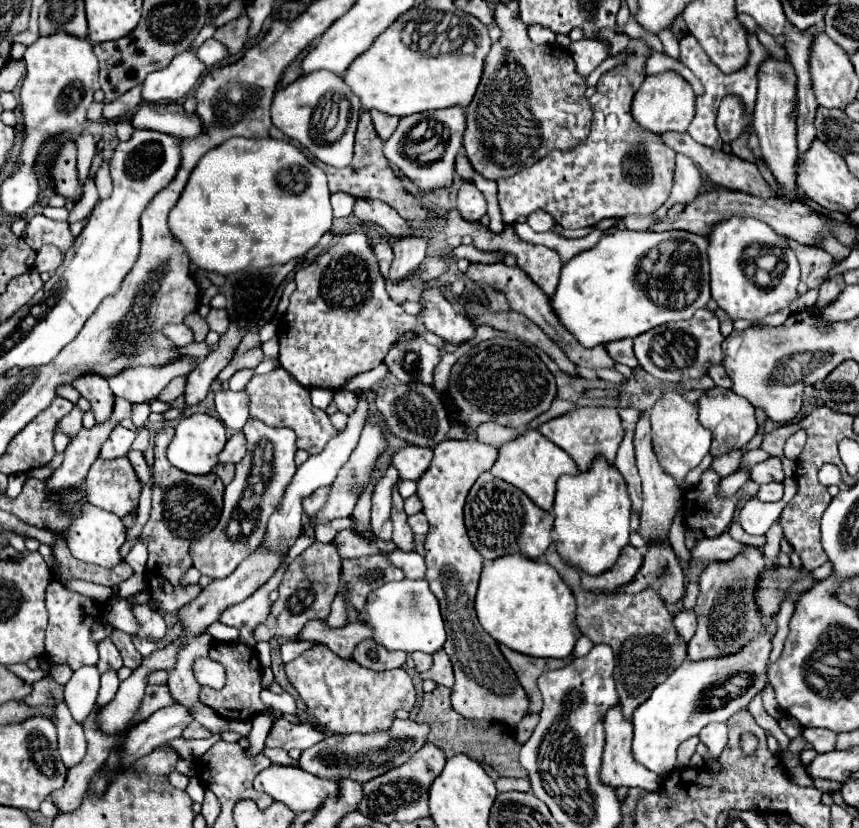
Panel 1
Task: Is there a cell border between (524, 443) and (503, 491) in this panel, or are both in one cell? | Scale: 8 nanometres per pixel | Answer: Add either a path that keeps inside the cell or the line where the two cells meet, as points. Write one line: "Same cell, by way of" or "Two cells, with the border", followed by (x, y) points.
Two cells, with the border (490, 471), (498, 479), (505, 480), (505, 482), (509, 482), (509, 484), (513, 484), (513, 486), (525, 492), (535, 504), (539, 505), (539, 508)

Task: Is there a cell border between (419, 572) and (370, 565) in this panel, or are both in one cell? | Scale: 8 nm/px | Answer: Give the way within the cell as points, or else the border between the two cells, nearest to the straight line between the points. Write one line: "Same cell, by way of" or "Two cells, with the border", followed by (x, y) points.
Two cells, with the border (384, 554), (385, 558), (388, 558), (389, 562), (391, 562), (393, 566), (400, 568), (404, 572), (405, 578)

